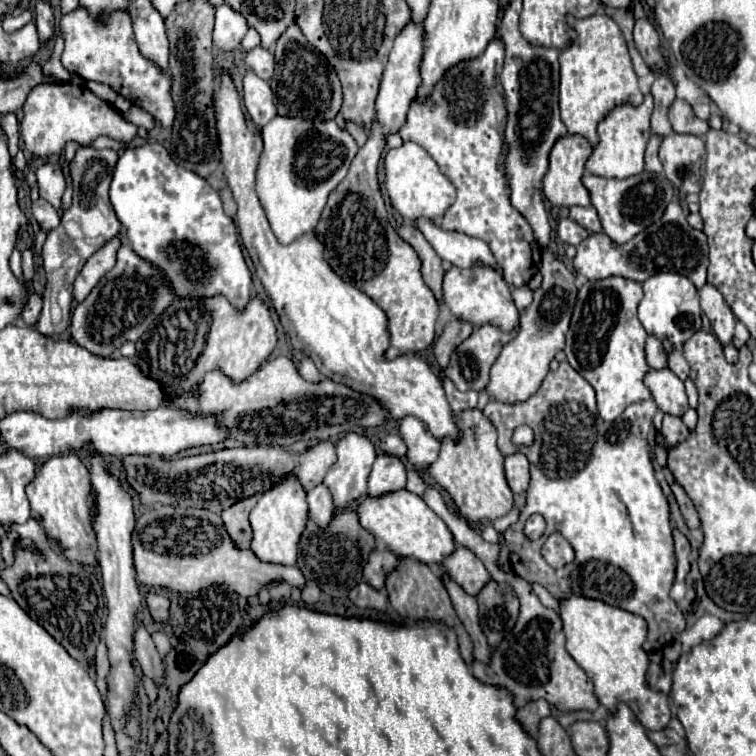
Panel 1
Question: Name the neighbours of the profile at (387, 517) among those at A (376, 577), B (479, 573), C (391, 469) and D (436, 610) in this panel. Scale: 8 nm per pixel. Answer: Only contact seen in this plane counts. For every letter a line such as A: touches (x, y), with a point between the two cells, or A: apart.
A: touches (389, 549)
B: touches (449, 553)
C: touches (384, 493)
D: touches (417, 559)

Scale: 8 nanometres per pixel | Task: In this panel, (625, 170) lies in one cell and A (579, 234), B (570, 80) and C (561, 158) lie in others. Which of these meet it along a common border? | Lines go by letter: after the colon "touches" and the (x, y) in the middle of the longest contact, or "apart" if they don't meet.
A: apart
B: touches (610, 110)
C: touches (588, 158)

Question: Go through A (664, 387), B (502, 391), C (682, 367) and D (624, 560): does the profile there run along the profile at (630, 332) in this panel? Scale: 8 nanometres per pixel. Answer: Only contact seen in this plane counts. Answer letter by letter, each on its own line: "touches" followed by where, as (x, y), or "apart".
A: touches (646, 385)
B: touches (571, 316)
C: apart
D: touches (595, 395)

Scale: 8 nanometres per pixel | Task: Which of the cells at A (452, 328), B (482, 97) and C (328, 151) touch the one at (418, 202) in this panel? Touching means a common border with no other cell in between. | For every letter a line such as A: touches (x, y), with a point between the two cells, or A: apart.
A: apart
B: touches (440, 169)
C: apart

